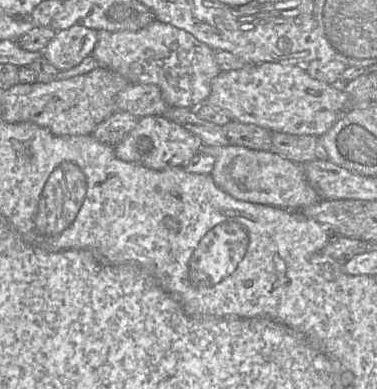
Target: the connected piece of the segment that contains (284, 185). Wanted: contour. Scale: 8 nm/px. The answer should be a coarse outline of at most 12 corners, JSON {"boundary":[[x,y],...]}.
{"boundary":[[202,146],[235,199],[298,210],[321,201],[303,164],[272,151]]}

